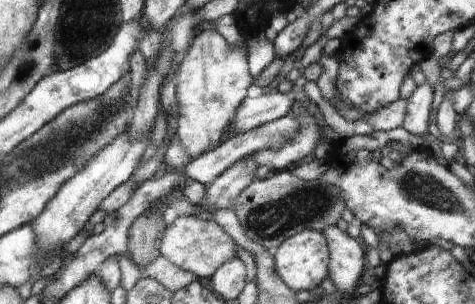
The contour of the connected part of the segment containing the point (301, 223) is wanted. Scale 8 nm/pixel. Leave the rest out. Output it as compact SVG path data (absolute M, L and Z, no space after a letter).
M289 169L269 173L264 180L253 181L240 194L238 204L232 210L239 218L247 238L261 244L272 255L285 239L302 230L325 232L325 228L335 226L345 210L345 200L339 188L327 186L321 180L303 180Z

